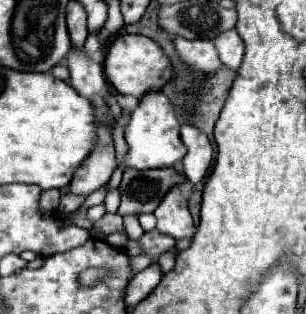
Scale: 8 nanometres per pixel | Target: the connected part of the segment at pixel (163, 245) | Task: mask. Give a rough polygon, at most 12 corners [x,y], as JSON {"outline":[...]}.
{"outline":[[145,232],[137,242],[155,264],[175,246],[171,236]]}

